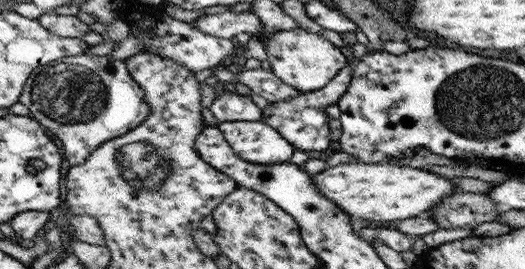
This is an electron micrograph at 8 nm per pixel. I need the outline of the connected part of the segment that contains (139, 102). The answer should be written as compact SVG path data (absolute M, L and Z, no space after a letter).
M107 56L60 57L48 64L36 66L28 74L18 101L28 109L28 116L35 119L57 143L66 161L72 165L82 165L85 157L97 146L110 138L126 133L136 127L149 114L143 91L130 77L122 60Z

